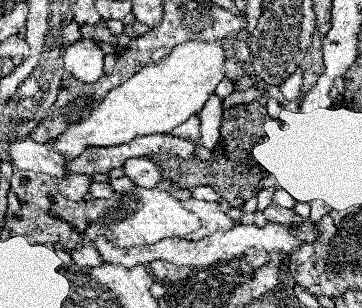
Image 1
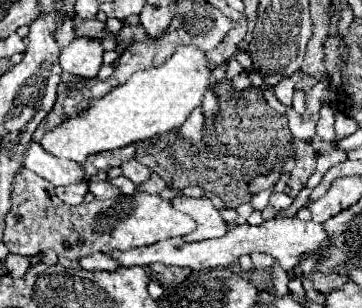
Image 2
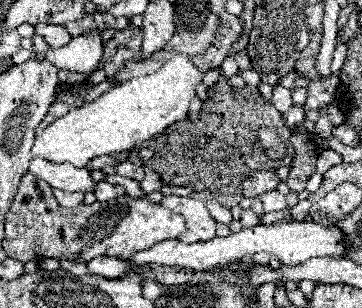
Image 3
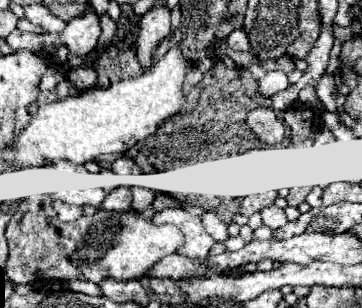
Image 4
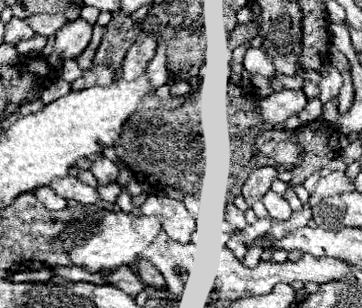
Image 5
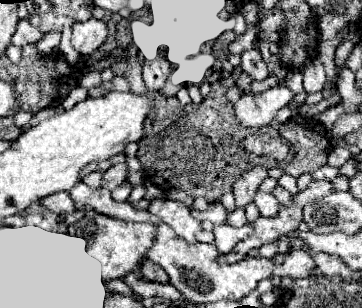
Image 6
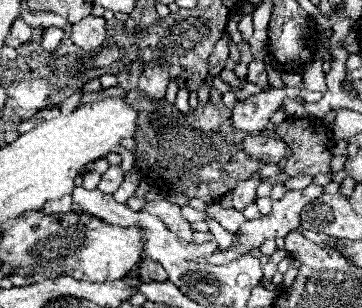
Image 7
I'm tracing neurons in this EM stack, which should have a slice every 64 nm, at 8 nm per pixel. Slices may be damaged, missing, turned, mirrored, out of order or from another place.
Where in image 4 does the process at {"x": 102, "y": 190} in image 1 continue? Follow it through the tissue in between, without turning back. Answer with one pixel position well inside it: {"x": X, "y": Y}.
{"x": 121, "y": 200}

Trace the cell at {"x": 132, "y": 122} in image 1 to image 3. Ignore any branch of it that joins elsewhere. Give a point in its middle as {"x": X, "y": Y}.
{"x": 132, "y": 112}

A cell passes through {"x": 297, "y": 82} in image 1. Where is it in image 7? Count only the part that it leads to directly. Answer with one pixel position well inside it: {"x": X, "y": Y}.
{"x": 253, "y": 115}

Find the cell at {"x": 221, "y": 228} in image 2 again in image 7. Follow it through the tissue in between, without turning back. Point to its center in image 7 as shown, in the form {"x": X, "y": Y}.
{"x": 170, "y": 214}

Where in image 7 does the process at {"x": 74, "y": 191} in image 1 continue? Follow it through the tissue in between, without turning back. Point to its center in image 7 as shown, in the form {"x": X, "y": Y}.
{"x": 64, "y": 205}

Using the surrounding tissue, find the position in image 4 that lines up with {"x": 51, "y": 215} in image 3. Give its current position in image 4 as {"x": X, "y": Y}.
{"x": 53, "y": 227}

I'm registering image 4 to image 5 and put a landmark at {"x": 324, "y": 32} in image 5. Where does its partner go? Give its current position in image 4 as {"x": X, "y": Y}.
{"x": 314, "y": 23}

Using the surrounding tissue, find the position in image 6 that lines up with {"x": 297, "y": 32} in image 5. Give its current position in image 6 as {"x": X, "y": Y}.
{"x": 288, "y": 31}

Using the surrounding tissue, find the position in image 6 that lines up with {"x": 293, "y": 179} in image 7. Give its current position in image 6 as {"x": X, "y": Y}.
{"x": 293, "y": 179}

